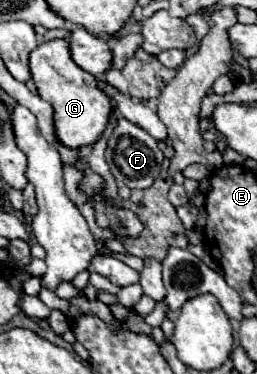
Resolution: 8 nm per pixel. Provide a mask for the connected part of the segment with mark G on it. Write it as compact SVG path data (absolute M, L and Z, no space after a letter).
M48 40L38 44L30 54L30 72L38 86L40 98L50 102L54 108L56 136L64 146L82 148L102 136L112 114L112 102L108 94L98 88L96 76L88 74L72 60L68 40Z

